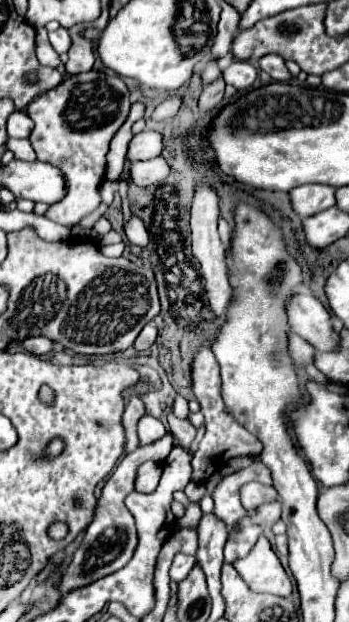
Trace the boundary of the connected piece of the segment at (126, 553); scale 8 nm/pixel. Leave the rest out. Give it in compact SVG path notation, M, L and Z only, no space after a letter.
M166 434L160 442L154 442L152 446L138 446L134 452L128 452L124 456L124 460L118 464L114 474L104 484L102 496L98 498L98 506L94 510L94 520L86 528L86 536L84 536L82 544L78 546L78 550L74 552L72 562L66 566L66 570L60 576L60 582L58 582L60 594L68 594L70 590L88 586L88 584L96 582L98 578L104 578L104 576L120 570L124 564L128 564L128 560L134 554L134 548L136 548L138 540L136 540L134 516L124 506L124 498L134 490L134 480L136 480L138 466L144 464L146 460L162 462L170 454L172 446L174 446L172 444L172 436Z

